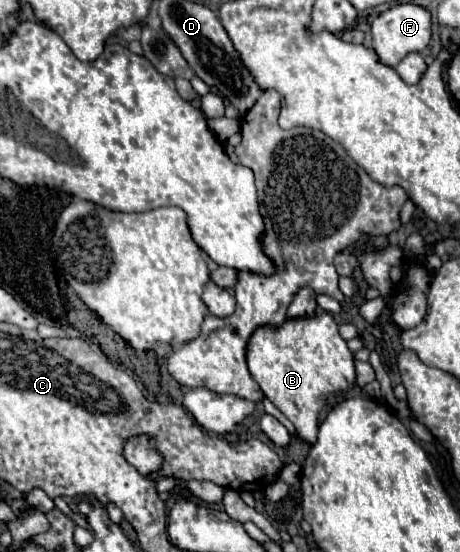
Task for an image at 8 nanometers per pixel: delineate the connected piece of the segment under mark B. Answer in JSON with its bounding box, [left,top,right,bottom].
[247,312,355,444]

